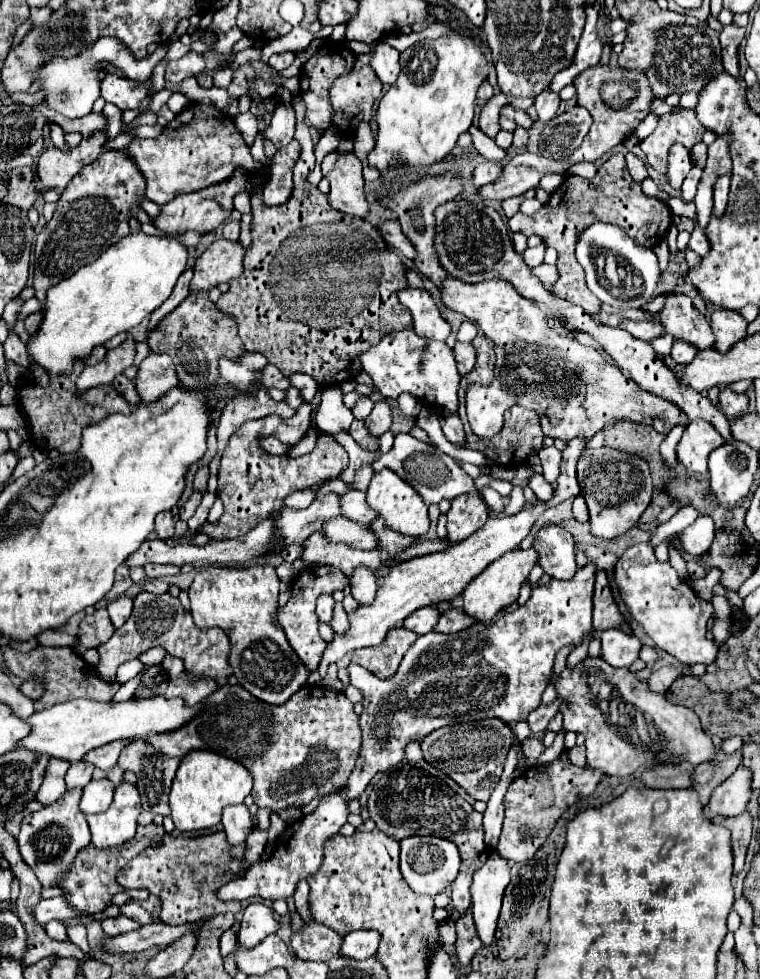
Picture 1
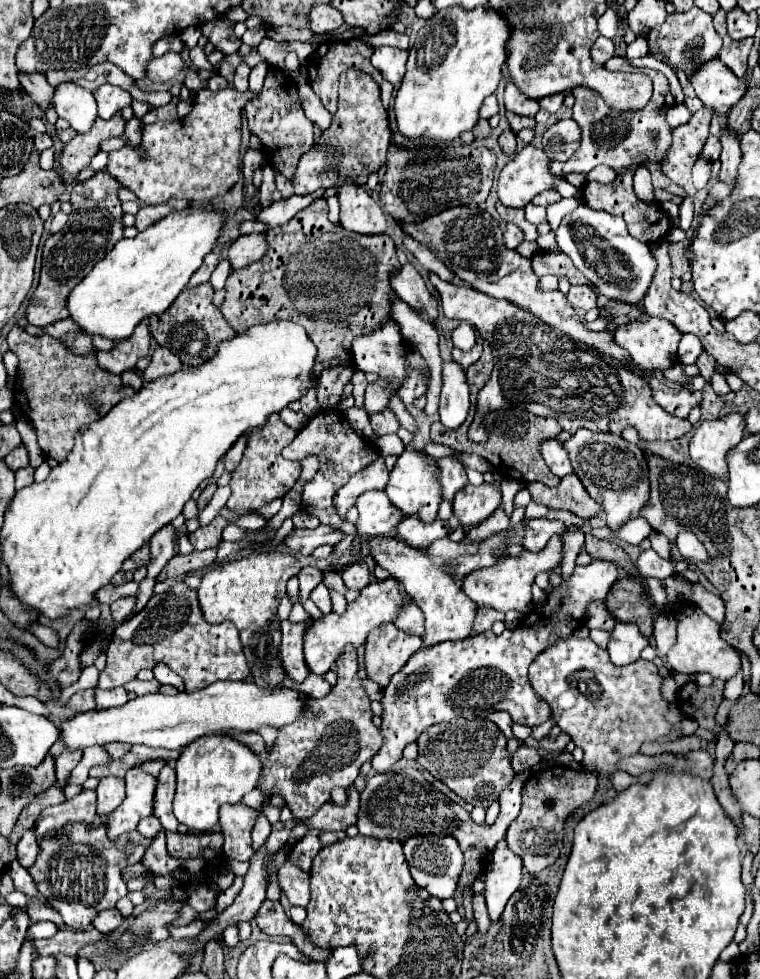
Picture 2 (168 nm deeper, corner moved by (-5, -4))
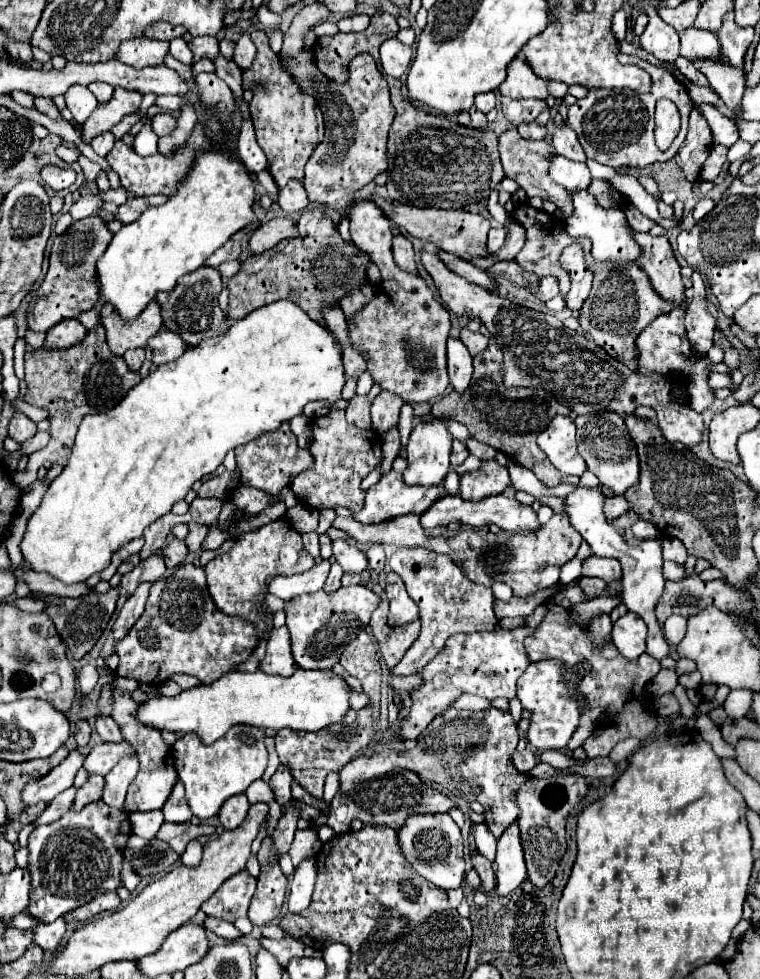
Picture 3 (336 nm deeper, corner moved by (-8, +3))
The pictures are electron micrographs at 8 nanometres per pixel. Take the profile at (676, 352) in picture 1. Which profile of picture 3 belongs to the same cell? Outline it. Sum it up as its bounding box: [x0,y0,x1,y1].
[685,271,715,355]

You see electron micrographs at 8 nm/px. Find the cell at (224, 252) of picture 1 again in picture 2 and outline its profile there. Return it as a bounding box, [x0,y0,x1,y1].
[228,234,268,270]

